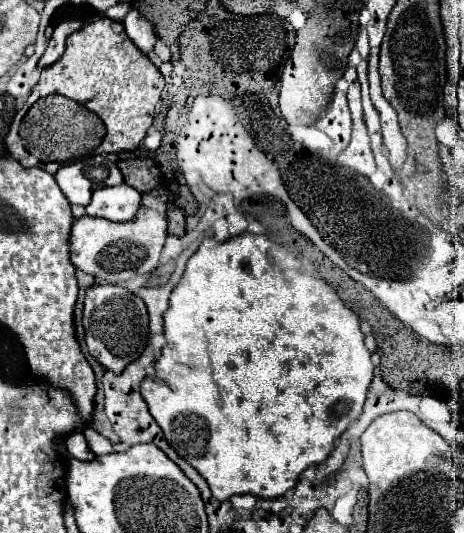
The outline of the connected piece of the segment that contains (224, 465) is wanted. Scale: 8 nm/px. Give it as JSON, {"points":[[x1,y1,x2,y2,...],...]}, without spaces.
{"points":[[244,232,236,238,228,238,226,242,218,242,214,236,206,236,200,248,186,262,182,280,172,290,170,306,164,312,164,336,166,346,162,348,162,356,154,362,154,376,144,378,140,384,140,394,148,404,152,418,162,428,166,442,176,450,176,454,180,454,192,468,200,472,216,500,228,500,234,494,280,498,292,490,300,474,308,466,322,464,332,452,336,438,348,428,352,420,360,416,366,400,366,390,372,382,374,364,370,360,370,350,364,344,358,316,346,308,346,304,326,280,308,272,294,252,286,250,282,244,272,242,266,234,256,236]]}

